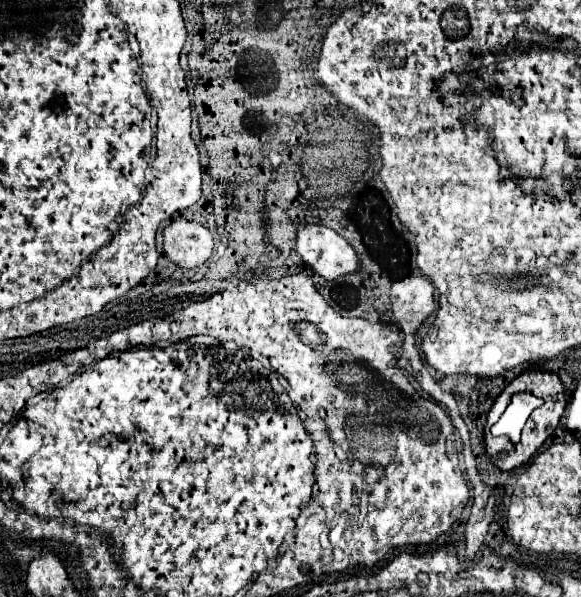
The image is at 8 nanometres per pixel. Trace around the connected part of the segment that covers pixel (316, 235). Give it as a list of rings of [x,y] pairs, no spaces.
[[[307,224],[299,228],[295,250],[303,262],[325,280],[335,280],[343,274],[361,270],[361,260],[355,248],[327,226]]]

